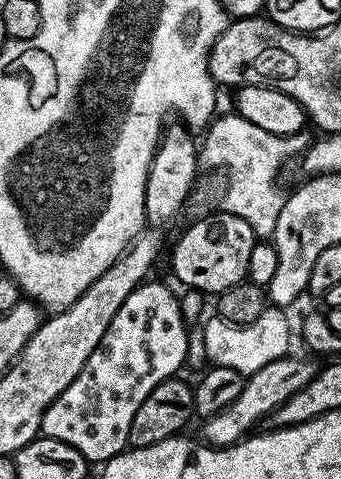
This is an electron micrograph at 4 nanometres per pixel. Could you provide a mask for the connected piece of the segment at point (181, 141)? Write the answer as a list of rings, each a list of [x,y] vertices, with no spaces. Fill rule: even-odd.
[[[180,121],[173,122],[164,128],[147,177],[145,218],[154,228],[158,229],[164,228],[164,223],[171,222],[181,210],[186,210],[194,184],[199,179],[198,144],[195,141],[193,144],[193,139],[189,136],[192,135],[190,128]]]

